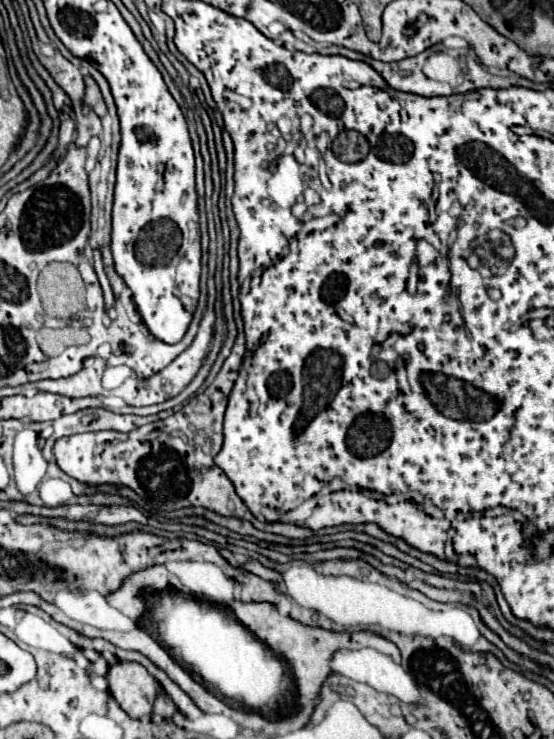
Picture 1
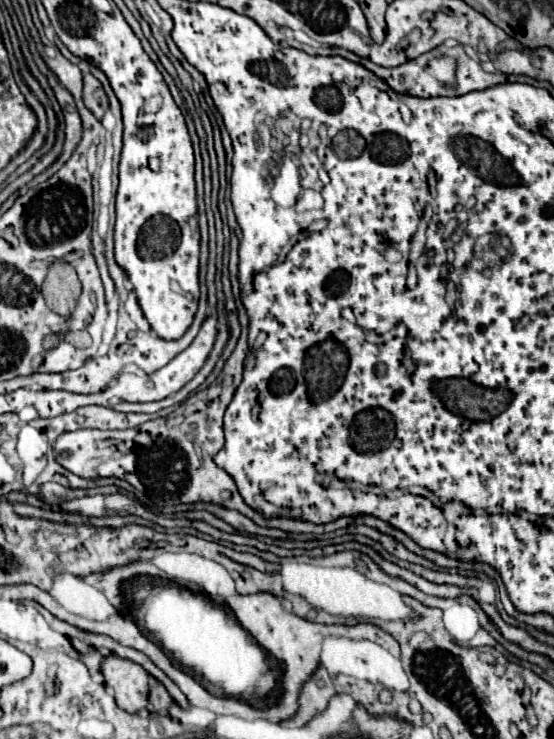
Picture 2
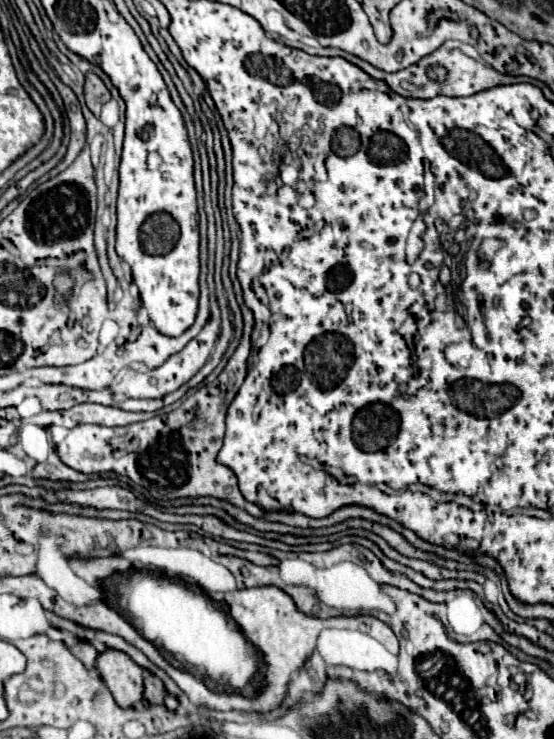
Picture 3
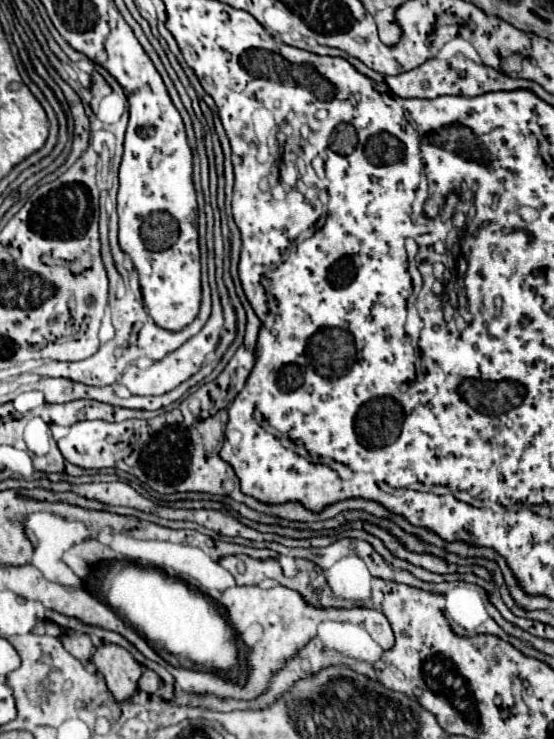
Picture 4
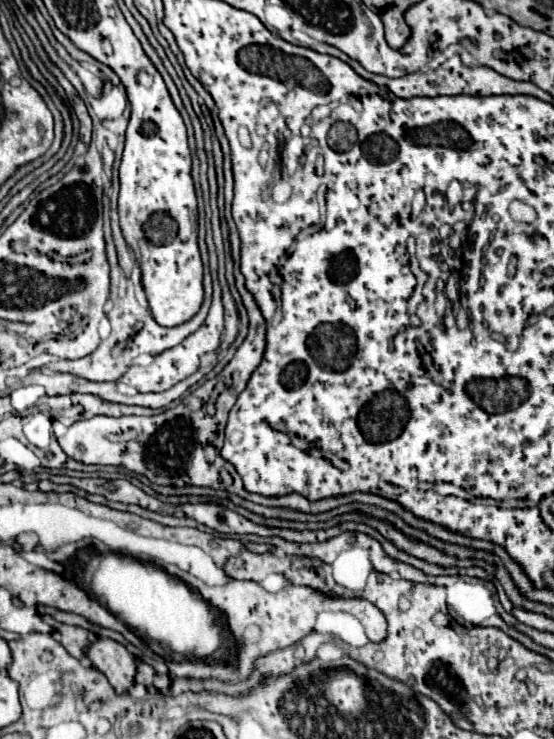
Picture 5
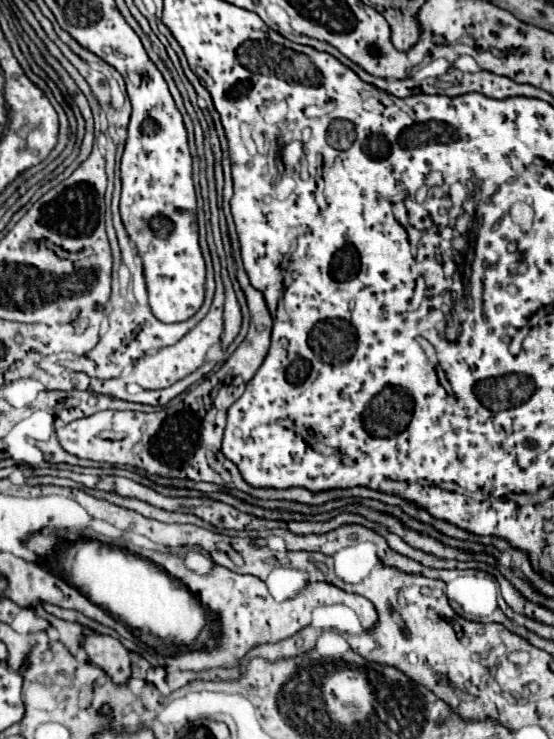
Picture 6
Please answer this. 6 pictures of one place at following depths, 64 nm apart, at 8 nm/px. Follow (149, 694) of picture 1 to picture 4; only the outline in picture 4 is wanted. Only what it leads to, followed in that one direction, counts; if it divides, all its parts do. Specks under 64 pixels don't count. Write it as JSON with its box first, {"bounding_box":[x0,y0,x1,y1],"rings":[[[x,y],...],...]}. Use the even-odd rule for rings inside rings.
{"bounding_box":[92,642,142,702],"rings":[[[104,642],[94,650],[92,662],[96,670],[104,674],[106,684],[118,702],[128,700],[138,690],[142,666],[122,646]]]}

